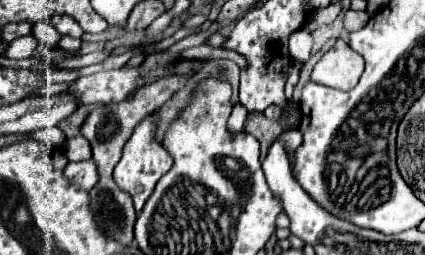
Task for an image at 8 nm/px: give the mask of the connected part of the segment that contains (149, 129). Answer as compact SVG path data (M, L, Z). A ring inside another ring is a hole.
M149 115L147 119L143 119L143 121L135 127L131 139L129 139L129 141L125 143L125 147L123 147L123 157L119 159L119 163L115 165L115 171L113 171L115 183L117 183L125 193L129 193L129 195L133 197L133 203L135 203L135 211L137 211L137 213L143 209L143 205L145 205L145 201L149 199L149 195L153 193L153 187L157 185L157 181L159 181L159 179L171 169L171 165L173 165L171 155L169 155L169 157L163 157L163 155L159 155L157 151L151 151L151 149L163 149L163 145L153 139L153 129L155 129L155 115Z

